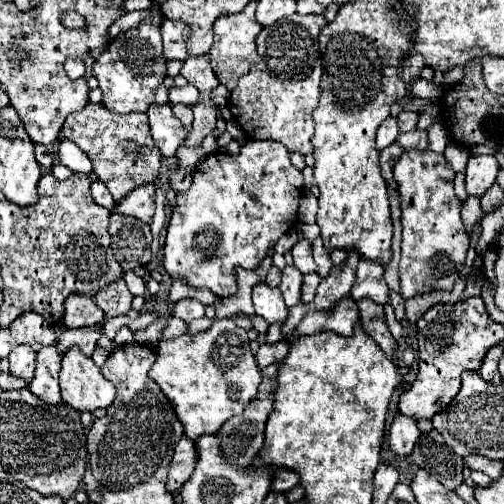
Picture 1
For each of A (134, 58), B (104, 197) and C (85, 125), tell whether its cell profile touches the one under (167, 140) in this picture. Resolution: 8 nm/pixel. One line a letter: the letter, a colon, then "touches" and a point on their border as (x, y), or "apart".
A: touches (155, 103)
B: apart
C: touches (151, 137)

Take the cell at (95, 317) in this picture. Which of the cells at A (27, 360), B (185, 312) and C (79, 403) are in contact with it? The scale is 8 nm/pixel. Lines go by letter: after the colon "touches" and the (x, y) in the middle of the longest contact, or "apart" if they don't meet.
A: apart
B: apart
C: apart

